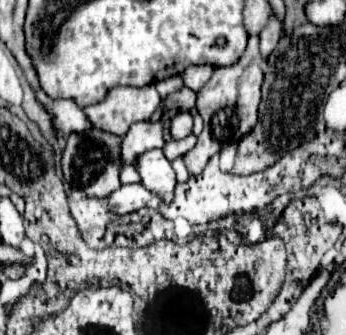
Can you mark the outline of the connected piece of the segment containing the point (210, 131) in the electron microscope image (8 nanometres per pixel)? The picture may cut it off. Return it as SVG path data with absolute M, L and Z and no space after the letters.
M249 36L249 44L245 54L239 58L237 64L227 68L217 68L209 82L197 92L197 112L203 118L203 132L193 150L189 150L183 160L189 174L203 172L205 164L213 154L217 154L223 146L233 140L239 140L247 134L257 122L257 106L261 98L261 84L263 84L263 70L261 70L261 52L259 52L259 36Z

